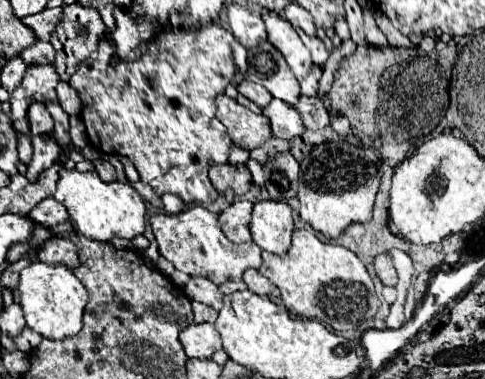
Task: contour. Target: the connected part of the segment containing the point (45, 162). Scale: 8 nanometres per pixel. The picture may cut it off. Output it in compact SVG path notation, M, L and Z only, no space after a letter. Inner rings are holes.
M34 135L32 137L32 145L34 145L34 157L28 165L28 173L26 179L30 179L32 183L38 179L38 175L48 169L60 155L60 147L56 145L56 141L48 135Z

